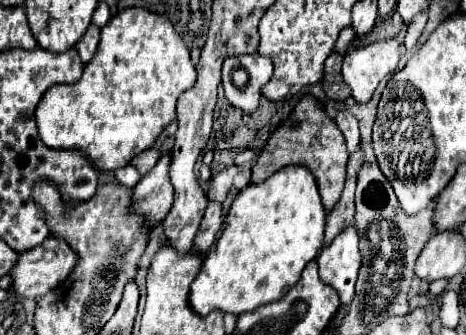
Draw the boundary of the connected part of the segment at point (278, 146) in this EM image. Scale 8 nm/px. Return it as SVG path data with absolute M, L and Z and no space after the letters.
M305 95L297 103L297 107L289 115L289 119L271 133L265 149L259 153L257 163L253 165L251 183L263 183L265 179L269 179L273 173L281 171L283 167L303 165L313 173L317 187L319 187L323 207L329 213L341 197L347 159L349 159L349 153L347 153L345 139L343 139L339 127L335 125L335 121L329 119L329 115L317 105L317 101L311 95Z

